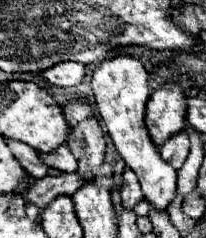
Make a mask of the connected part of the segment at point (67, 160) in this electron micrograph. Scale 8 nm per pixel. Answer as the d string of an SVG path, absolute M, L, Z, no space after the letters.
M61 144L57 150L47 152L47 154L39 154L39 156L49 168L57 168L63 172L75 172L75 168L77 168L77 160L71 154L71 150L67 148L67 144Z

